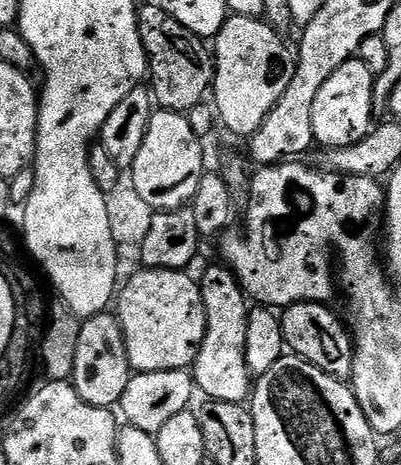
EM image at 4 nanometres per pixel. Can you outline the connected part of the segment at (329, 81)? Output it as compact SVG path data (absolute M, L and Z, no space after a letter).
M352 58L325 79L313 101L312 112L312 134L320 149L353 146L372 132L377 120L375 78L369 74L365 62Z

